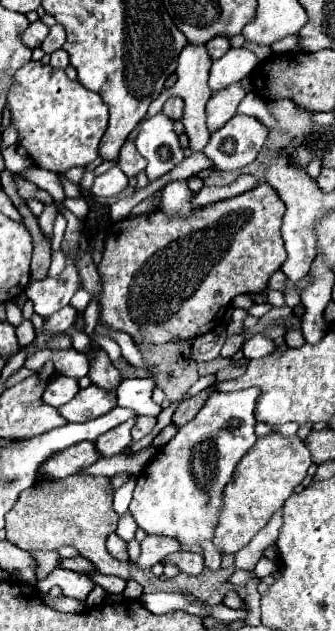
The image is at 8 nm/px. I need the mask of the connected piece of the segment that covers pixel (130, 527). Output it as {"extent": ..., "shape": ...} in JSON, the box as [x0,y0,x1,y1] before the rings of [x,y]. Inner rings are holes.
{"extent":[116,512,138,542],"shape":[[[130,512],[122,514],[118,520],[116,534],[118,534],[122,540],[130,542],[130,540],[134,540],[134,532],[136,532],[136,530],[138,530],[138,524],[136,524],[134,518],[130,516]]]}

